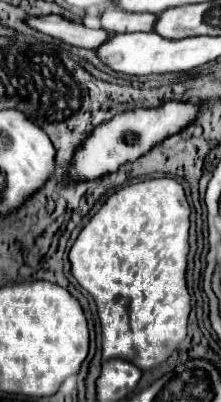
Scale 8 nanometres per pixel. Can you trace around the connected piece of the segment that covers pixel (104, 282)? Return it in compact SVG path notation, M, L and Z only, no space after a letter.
M169 177L139 181L117 189L83 227L69 251L69 261L73 277L97 303L103 335L103 361L125 359L141 371L147 371L169 359L181 345L187 335L187 317L191 311L191 299L185 285L187 235L189 203L183 187Z

